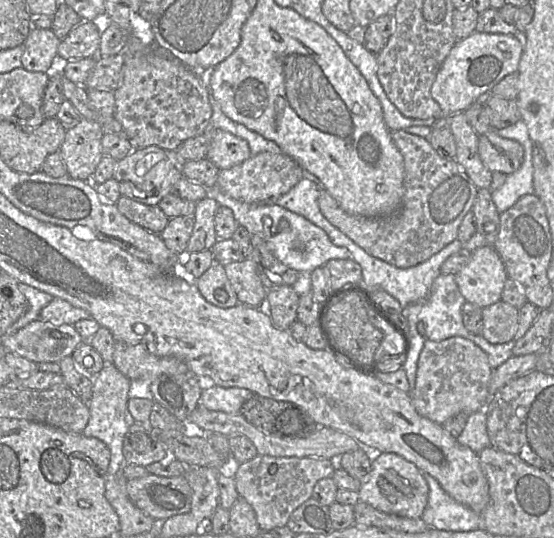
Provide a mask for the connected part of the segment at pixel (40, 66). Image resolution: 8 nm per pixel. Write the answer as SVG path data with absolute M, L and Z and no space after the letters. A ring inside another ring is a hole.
M32 28L24 42L22 67L30 72L56 72L60 42L51 29Z

